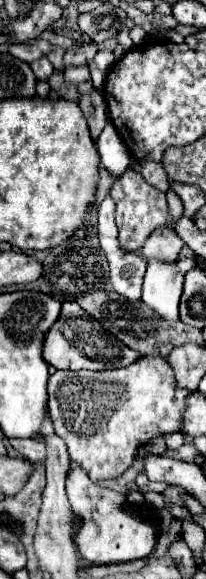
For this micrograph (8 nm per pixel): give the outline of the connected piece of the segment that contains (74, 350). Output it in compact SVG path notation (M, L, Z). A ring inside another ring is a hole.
M64 301L56 323L48 329L48 333L44 337L44 345L42 345L44 361L56 369L104 371L104 369L126 367L140 357L136 351L128 349L120 339L112 337L112 333L98 329L96 323L90 323L90 319L92 317L76 301ZM94 325L96 325L96 329L94 329Z

